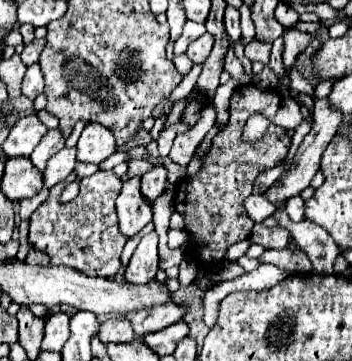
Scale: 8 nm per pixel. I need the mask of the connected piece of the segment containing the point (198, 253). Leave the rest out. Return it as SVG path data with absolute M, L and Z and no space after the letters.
M254 84L238 86L232 94L232 116L228 126L212 138L212 146L202 158L200 172L194 176L186 176L176 188L174 210L182 214L186 232L190 232L194 238L194 244L188 248L186 254L194 258L196 264L202 268L224 262L226 250L232 244L250 238L254 220L246 214L244 200L252 194L254 180L260 172L266 172L284 162L290 148L290 136L282 126L270 124L260 140L246 142L242 138L242 130L252 114L262 114L272 120L280 108L280 102L282 96L274 88L260 90Z

